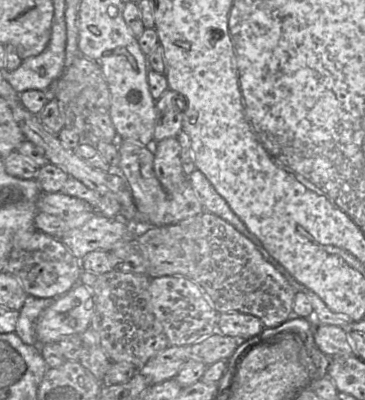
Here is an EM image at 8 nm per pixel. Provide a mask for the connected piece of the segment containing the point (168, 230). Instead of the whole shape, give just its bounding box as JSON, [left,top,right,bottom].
[137,212,296,328]

